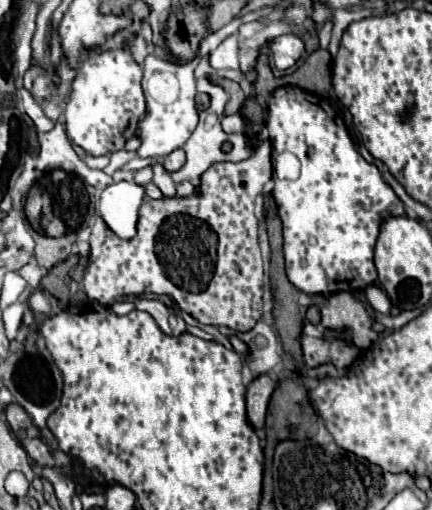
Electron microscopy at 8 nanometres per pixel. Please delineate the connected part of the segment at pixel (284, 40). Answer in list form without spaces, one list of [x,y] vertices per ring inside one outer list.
[[[283,34],[279,38],[273,38],[267,42],[267,48],[271,52],[271,60],[279,70],[291,68],[305,52],[305,44],[297,34]]]

